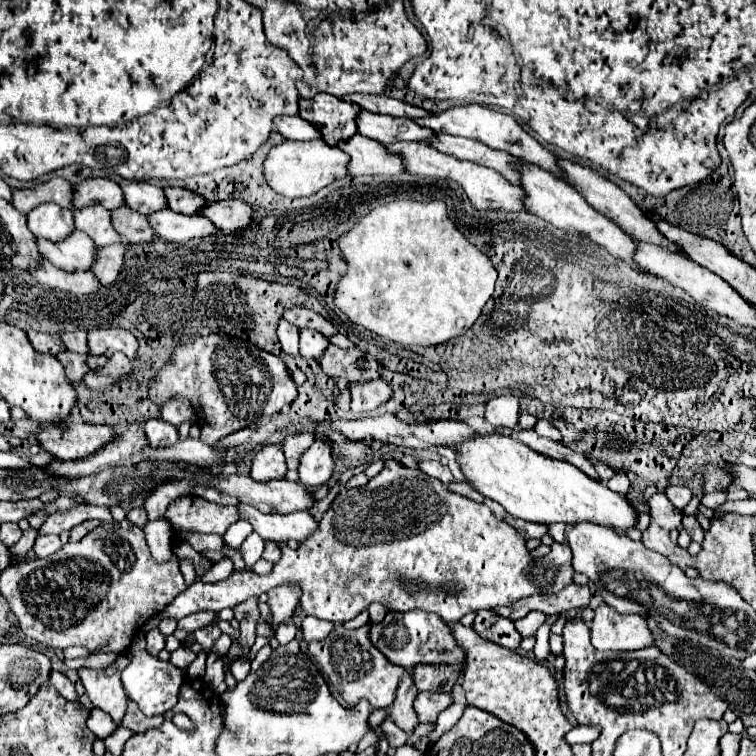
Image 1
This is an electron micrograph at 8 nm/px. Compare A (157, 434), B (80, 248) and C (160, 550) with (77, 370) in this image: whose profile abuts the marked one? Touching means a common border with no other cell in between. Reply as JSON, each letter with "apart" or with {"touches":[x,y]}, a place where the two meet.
{"A":"apart","B":"apart","C":"apart"}

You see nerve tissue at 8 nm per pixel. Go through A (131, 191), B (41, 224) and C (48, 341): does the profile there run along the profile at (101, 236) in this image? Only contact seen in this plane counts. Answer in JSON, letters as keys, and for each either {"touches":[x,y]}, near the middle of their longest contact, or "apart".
{"A":"apart","B":{"touches":[74,220]},"C":"apart"}

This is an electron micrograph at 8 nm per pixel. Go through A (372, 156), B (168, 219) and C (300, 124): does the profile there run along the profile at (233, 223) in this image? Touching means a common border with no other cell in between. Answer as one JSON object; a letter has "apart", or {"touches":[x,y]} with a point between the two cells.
{"A":"apart","B":{"touches":[210,221]},"C":"apart"}

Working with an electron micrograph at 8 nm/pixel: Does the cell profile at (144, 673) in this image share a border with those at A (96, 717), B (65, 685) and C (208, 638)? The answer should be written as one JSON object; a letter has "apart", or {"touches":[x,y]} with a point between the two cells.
{"A":"apart","B":"apart","C":"apart"}

